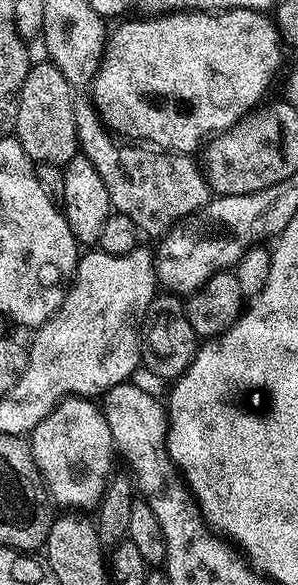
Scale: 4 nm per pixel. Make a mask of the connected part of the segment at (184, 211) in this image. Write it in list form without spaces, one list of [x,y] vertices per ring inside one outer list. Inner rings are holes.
[[[83,114],[79,116],[77,123],[79,150],[83,156],[96,167],[100,177],[104,180],[104,185],[108,190],[111,208],[124,215],[128,215],[141,232],[154,235],[156,239],[161,238],[172,231],[180,222],[195,216],[196,211],[205,210],[212,200],[212,190],[206,181],[205,172],[193,162],[194,159],[187,154],[171,153],[132,153],[122,151],[115,147],[110,139],[111,134],[104,131],[105,126],[100,121],[97,114]]]

